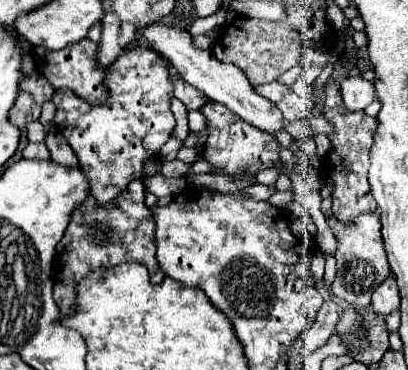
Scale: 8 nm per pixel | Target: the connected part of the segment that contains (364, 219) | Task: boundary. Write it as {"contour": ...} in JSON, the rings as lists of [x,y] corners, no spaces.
{"contour":[[[374,212],[360,214],[356,216],[356,222],[352,222],[352,226],[346,226],[344,222],[336,220],[336,216],[328,216],[328,224],[338,242],[338,248],[334,254],[336,256],[336,276],[334,276],[330,290],[334,296],[364,308],[370,304],[370,296],[380,284],[380,280],[386,280],[390,274],[390,266],[386,260],[384,246],[382,246],[378,216]]]}

